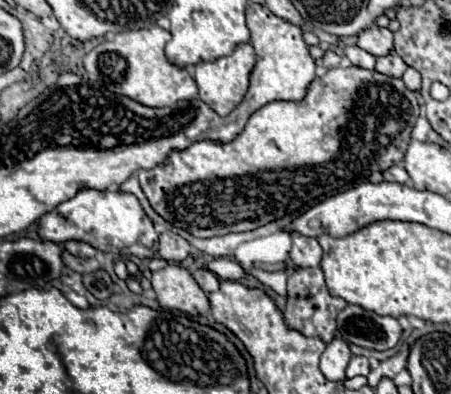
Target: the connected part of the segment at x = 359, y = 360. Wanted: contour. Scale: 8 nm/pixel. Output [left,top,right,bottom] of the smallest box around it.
[346,356,370,378]

